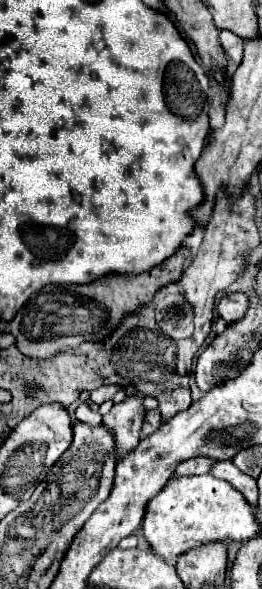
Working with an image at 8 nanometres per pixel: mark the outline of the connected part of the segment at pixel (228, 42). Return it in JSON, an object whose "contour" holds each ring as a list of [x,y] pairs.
{"contour":[[[220,30],[220,44],[222,44],[224,52],[232,58],[232,62],[240,64],[242,52],[244,52],[244,40],[230,30]]]}

